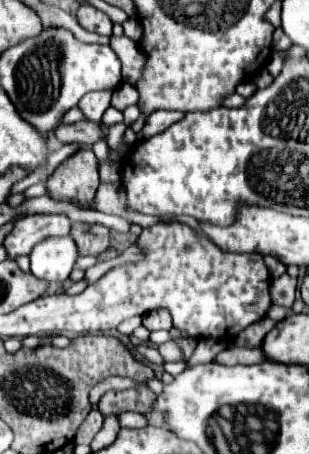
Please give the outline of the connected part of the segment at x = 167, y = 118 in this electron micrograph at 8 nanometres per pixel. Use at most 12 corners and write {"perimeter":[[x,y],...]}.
{"perimeter":[[157,111],[147,117],[141,137],[149,139],[179,121],[183,113]]}

